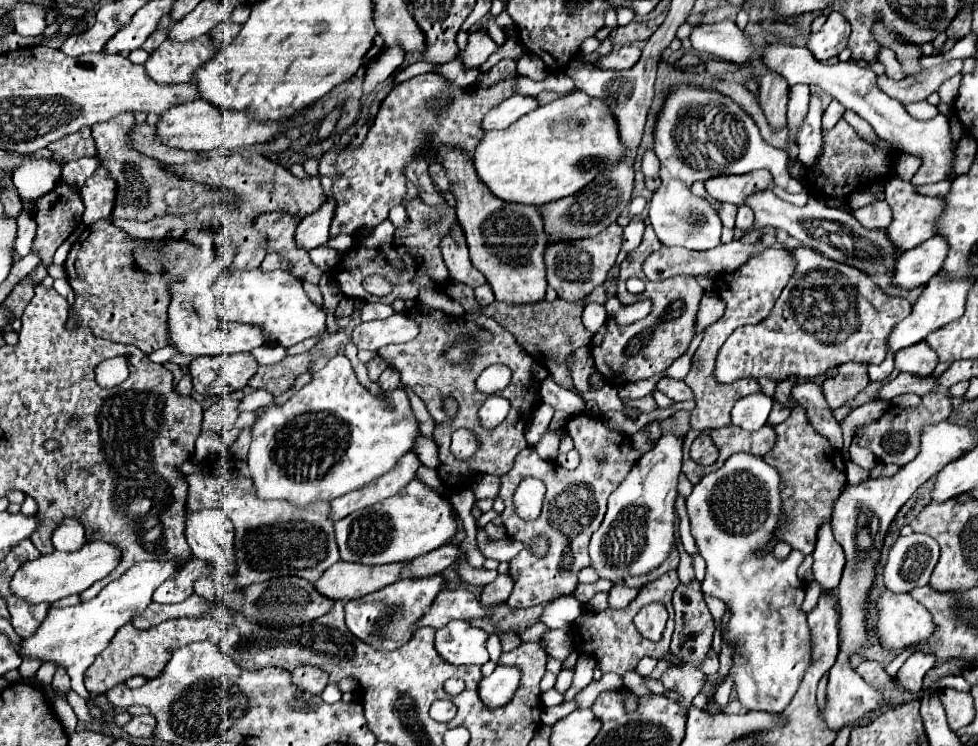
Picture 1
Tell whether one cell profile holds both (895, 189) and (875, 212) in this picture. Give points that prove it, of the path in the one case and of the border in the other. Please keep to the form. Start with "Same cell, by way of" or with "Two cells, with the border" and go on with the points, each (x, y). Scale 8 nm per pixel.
Two cells, with the border (885, 200), (888, 202), (888, 205), (890, 205), (893, 211), (893, 219), (890, 225), (888, 225), (887, 229)

